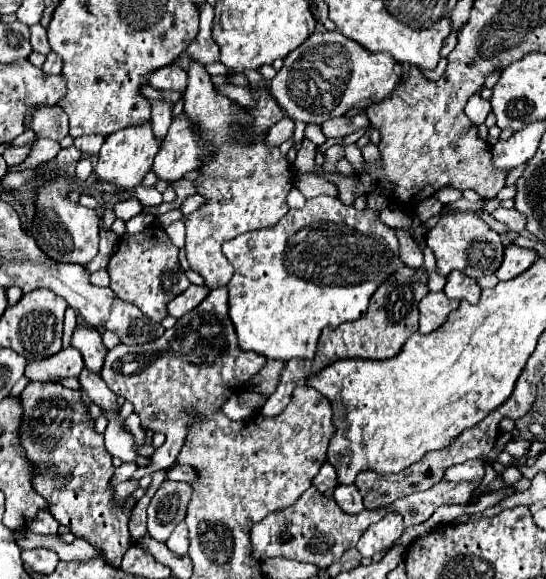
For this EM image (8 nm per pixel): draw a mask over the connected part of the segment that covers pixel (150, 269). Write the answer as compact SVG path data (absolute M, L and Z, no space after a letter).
M154 224L134 236L122 238L122 244L118 244L118 250L108 264L110 288L114 288L122 300L138 306L154 322L162 322L168 314L166 304L192 284L186 272L180 268L178 252L180 248L172 244L164 228Z

